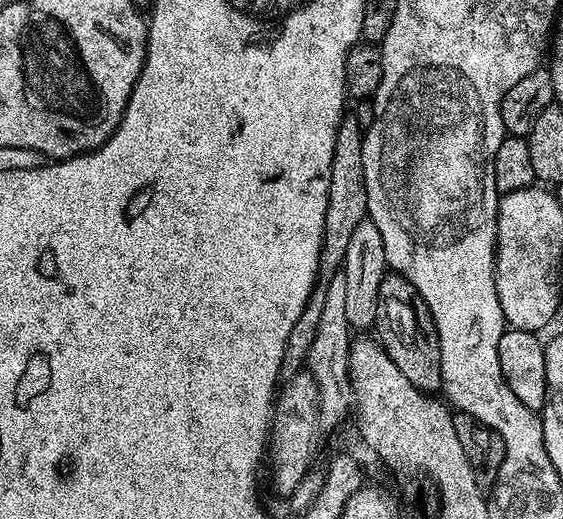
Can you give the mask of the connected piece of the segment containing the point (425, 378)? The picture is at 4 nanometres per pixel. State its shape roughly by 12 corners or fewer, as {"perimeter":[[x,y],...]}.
{"perimeter":[[389,272],[373,330],[409,384],[442,391],[441,344],[413,284]]}

